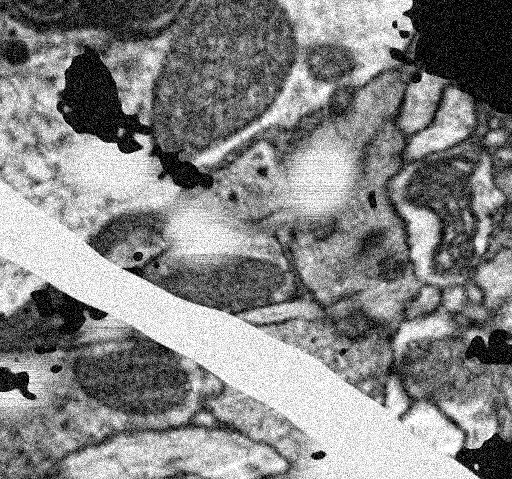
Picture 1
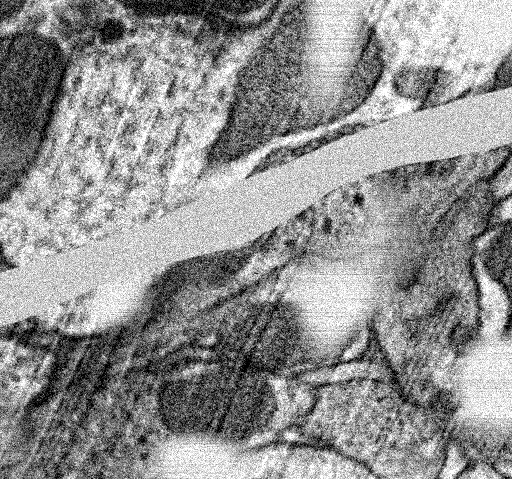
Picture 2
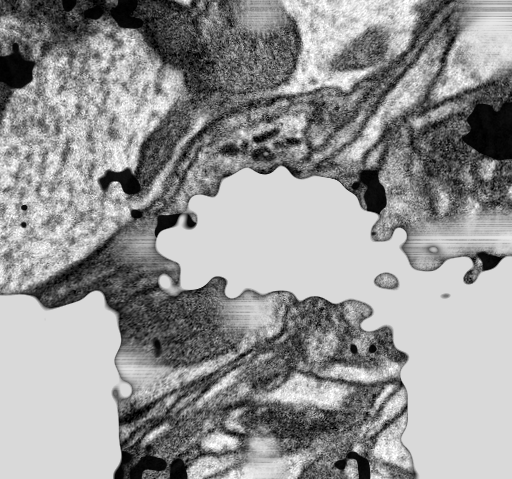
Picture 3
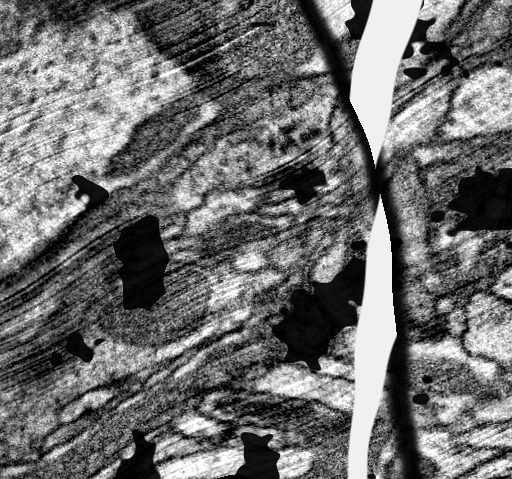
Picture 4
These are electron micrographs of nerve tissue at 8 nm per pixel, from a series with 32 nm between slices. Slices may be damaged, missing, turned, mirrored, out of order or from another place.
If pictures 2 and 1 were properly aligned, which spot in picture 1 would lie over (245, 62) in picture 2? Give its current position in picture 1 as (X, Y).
(159, 70)

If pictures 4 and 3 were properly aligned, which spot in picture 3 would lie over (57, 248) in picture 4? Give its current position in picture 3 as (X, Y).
(83, 269)

